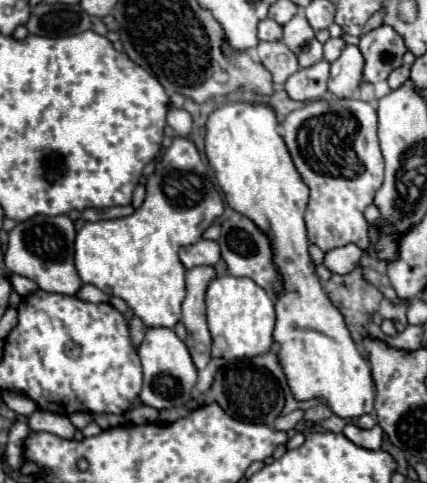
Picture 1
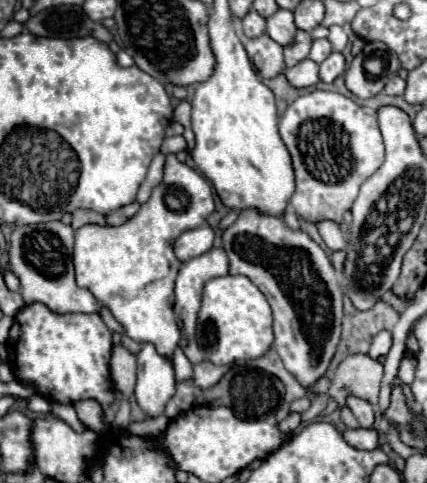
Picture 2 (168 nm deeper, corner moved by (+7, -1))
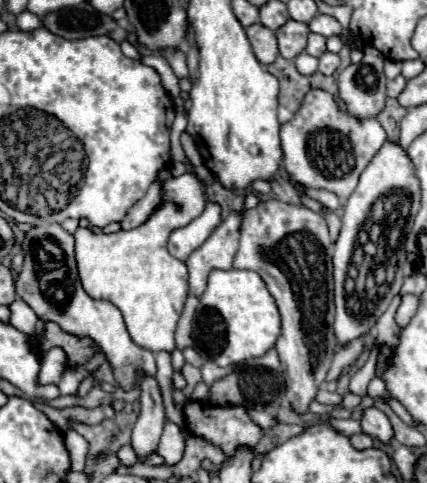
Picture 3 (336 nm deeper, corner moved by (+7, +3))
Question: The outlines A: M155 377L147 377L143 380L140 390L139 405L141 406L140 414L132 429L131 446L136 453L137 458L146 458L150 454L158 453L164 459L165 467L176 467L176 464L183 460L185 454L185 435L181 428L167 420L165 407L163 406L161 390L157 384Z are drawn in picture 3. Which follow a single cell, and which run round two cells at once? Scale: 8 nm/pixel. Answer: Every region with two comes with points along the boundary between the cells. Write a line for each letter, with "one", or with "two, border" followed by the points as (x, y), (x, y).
A: two, border (167, 420), (162, 426), (157, 451)

